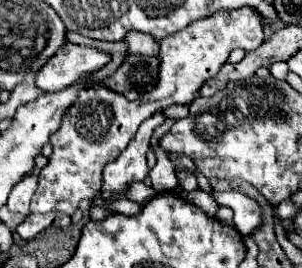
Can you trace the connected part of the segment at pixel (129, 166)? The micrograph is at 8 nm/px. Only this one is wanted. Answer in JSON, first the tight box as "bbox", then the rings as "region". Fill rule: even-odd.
{"bbox":[102,113,164,199],"region":[[[156,113],[150,119],[146,119],[140,127],[130,145],[116,157],[116,161],[108,163],[102,173],[102,199],[114,199],[118,195],[124,195],[126,189],[136,183],[144,181],[150,167],[146,163],[146,153],[150,149],[150,137],[152,131],[164,123],[164,113]]]}

